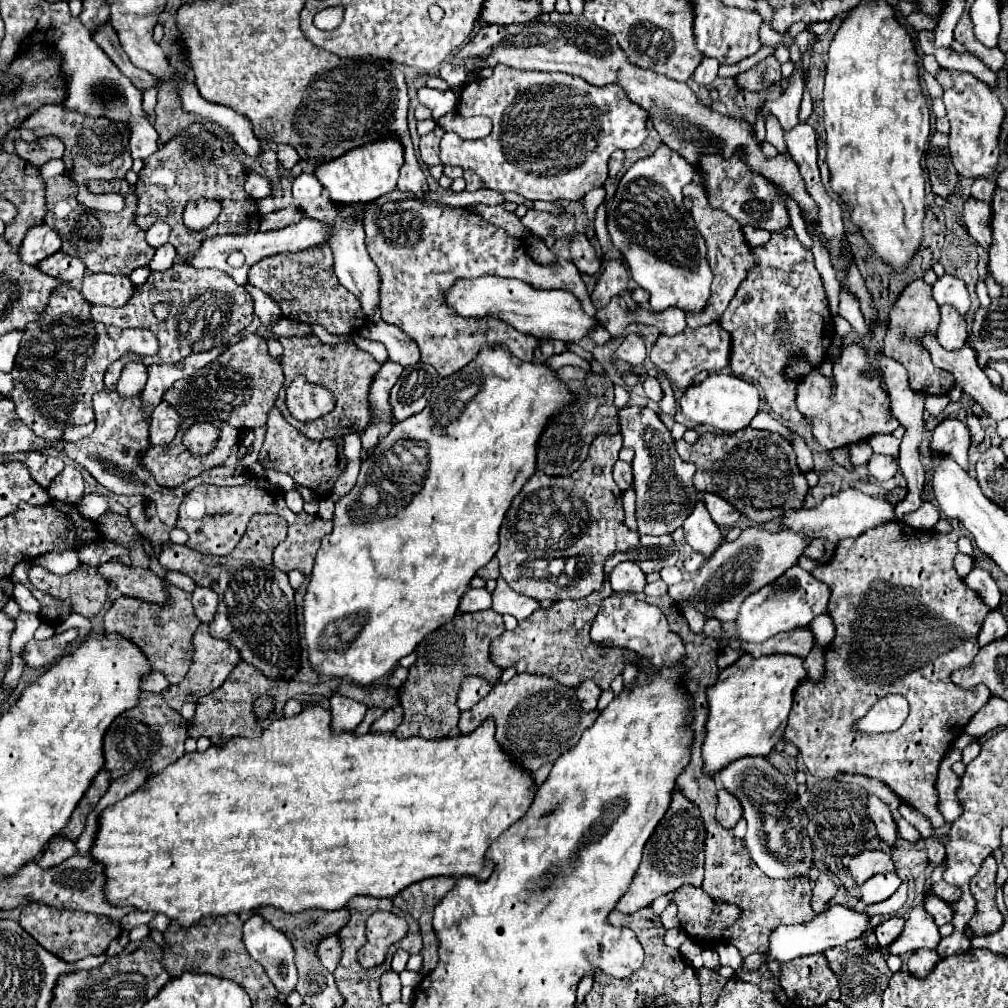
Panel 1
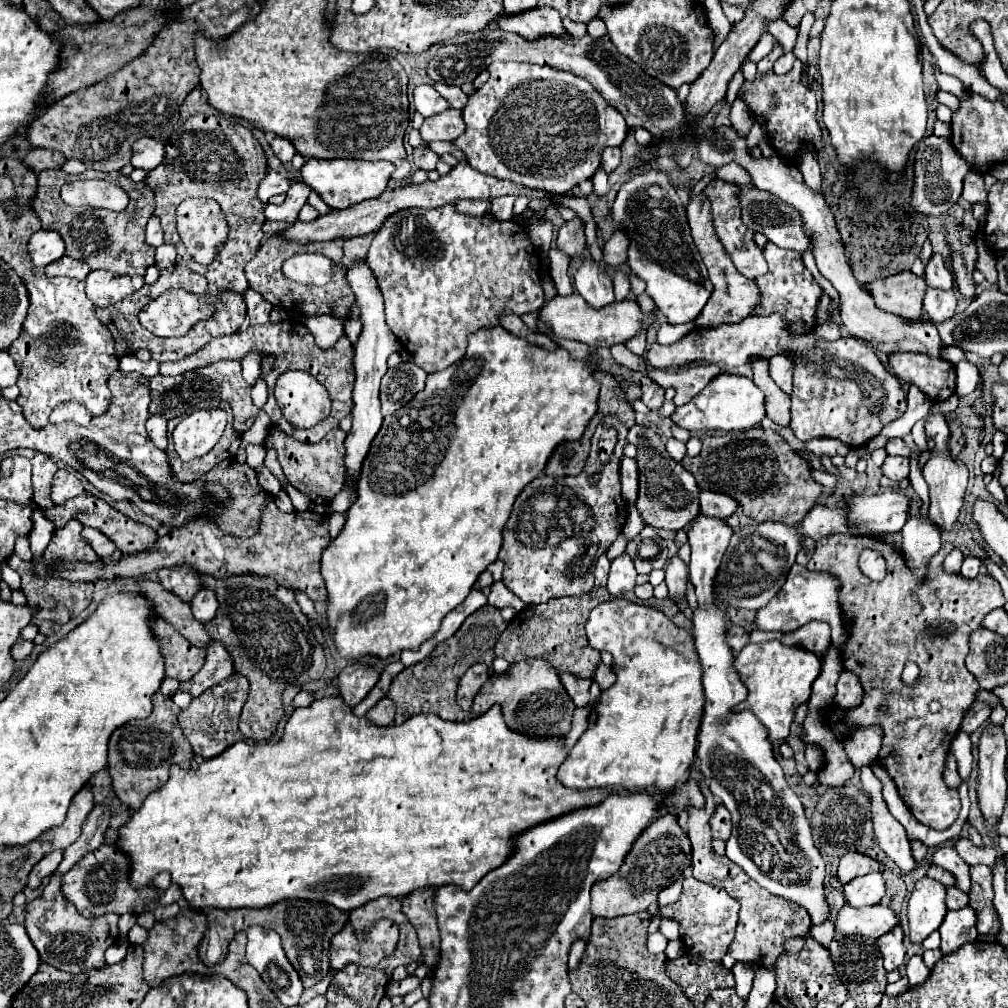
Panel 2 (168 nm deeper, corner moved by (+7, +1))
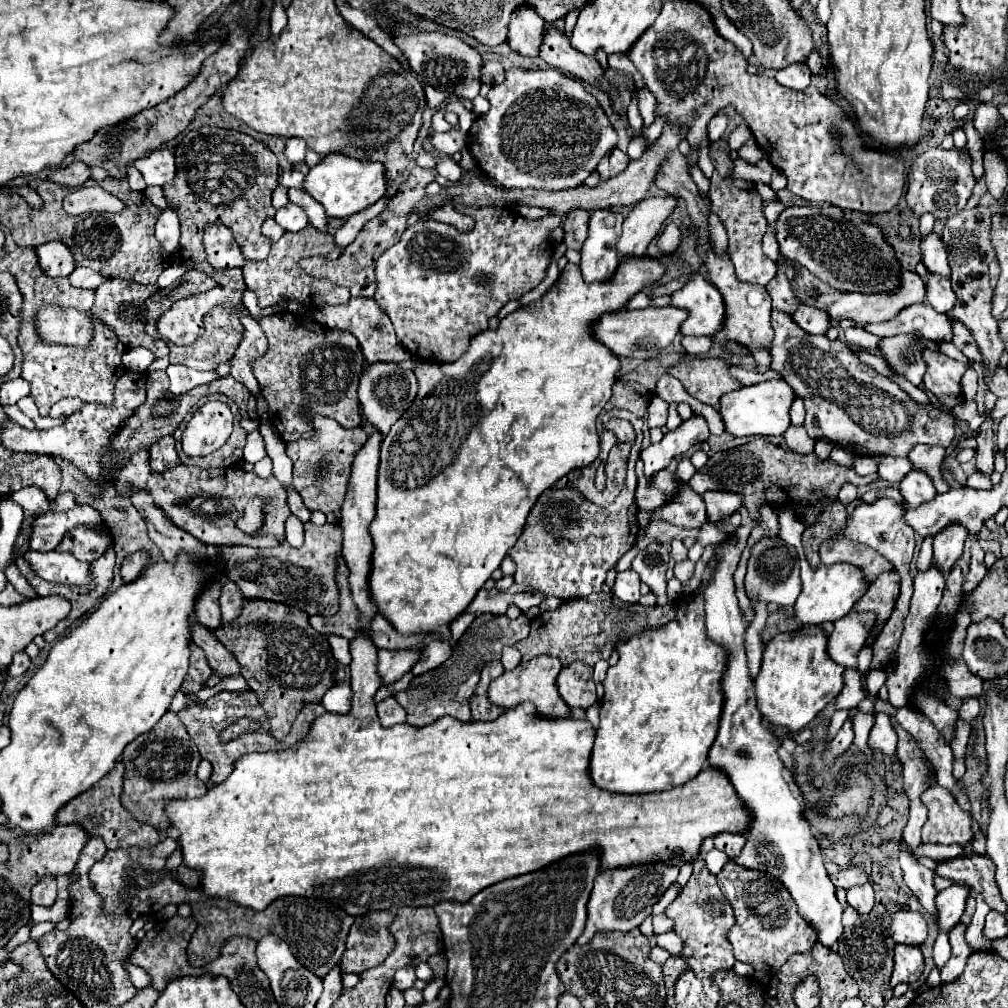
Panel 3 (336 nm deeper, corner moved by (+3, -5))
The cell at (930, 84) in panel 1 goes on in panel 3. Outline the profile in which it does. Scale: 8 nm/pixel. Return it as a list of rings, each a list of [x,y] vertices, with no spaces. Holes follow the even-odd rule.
[[[970,119],[962,125],[962,129],[964,129],[966,137],[968,137],[968,145],[966,145],[966,147],[968,147],[970,155],[974,157],[974,167],[972,167],[972,171],[974,171],[974,179],[976,179],[976,181],[980,181],[980,179],[982,179],[982,175],[984,175],[984,167],[982,167],[984,141],[982,141],[982,135],[974,129],[974,125],[972,125],[972,121],[970,121]]]

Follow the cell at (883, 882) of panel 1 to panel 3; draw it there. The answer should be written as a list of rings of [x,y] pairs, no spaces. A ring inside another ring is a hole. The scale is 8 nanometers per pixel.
[[[864,883],[862,887],[848,889],[848,903],[860,913],[870,913],[874,907],[874,887],[872,883]]]

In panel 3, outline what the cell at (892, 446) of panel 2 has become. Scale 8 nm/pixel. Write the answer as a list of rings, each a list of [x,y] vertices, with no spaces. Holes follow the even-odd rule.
[[[914,445],[908,453],[908,461],[914,465],[916,471],[926,473],[936,488],[937,493],[945,493],[950,490],[949,484],[943,478],[940,465],[944,459],[942,447],[930,447],[930,445]]]

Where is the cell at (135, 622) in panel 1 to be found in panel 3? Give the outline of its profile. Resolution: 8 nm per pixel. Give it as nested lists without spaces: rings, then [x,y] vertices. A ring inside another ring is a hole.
[[[190,643],[190,651],[192,651],[192,655],[190,655],[190,669],[186,673],[186,681],[200,681],[200,683],[204,683],[210,677],[212,669],[210,669],[202,649],[198,649],[194,643]]]

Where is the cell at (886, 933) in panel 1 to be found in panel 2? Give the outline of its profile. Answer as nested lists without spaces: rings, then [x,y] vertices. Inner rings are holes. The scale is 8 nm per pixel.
[[[898,925],[890,933],[878,939],[878,947],[884,957],[884,969],[894,971],[906,963],[906,947],[904,947],[904,929]]]

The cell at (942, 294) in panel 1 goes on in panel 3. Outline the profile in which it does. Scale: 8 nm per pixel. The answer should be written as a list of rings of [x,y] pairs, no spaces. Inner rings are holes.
[[[930,233],[930,235],[922,241],[922,261],[924,261],[924,265],[928,267],[930,273],[950,279],[948,255],[946,255],[946,249],[944,249],[944,245],[942,245],[942,241],[940,241],[938,235]]]

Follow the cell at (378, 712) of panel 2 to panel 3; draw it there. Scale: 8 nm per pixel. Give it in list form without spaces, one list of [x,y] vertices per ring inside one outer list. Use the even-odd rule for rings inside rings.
[[[388,697],[382,703],[378,703],[378,719],[382,727],[394,727],[406,721],[406,711],[398,705],[394,697]]]

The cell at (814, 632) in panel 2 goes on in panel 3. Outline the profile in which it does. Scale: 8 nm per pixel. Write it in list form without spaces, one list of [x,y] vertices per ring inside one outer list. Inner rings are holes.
[[[848,613],[834,623],[834,631],[828,637],[828,655],[842,667],[858,669],[856,655],[864,647],[870,627],[874,625],[874,613]]]

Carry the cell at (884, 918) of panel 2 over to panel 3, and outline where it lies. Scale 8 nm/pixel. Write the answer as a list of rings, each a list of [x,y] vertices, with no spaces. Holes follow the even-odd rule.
[[[894,911],[890,913],[888,935],[896,943],[920,945],[928,935],[928,923],[920,913],[914,911]]]

